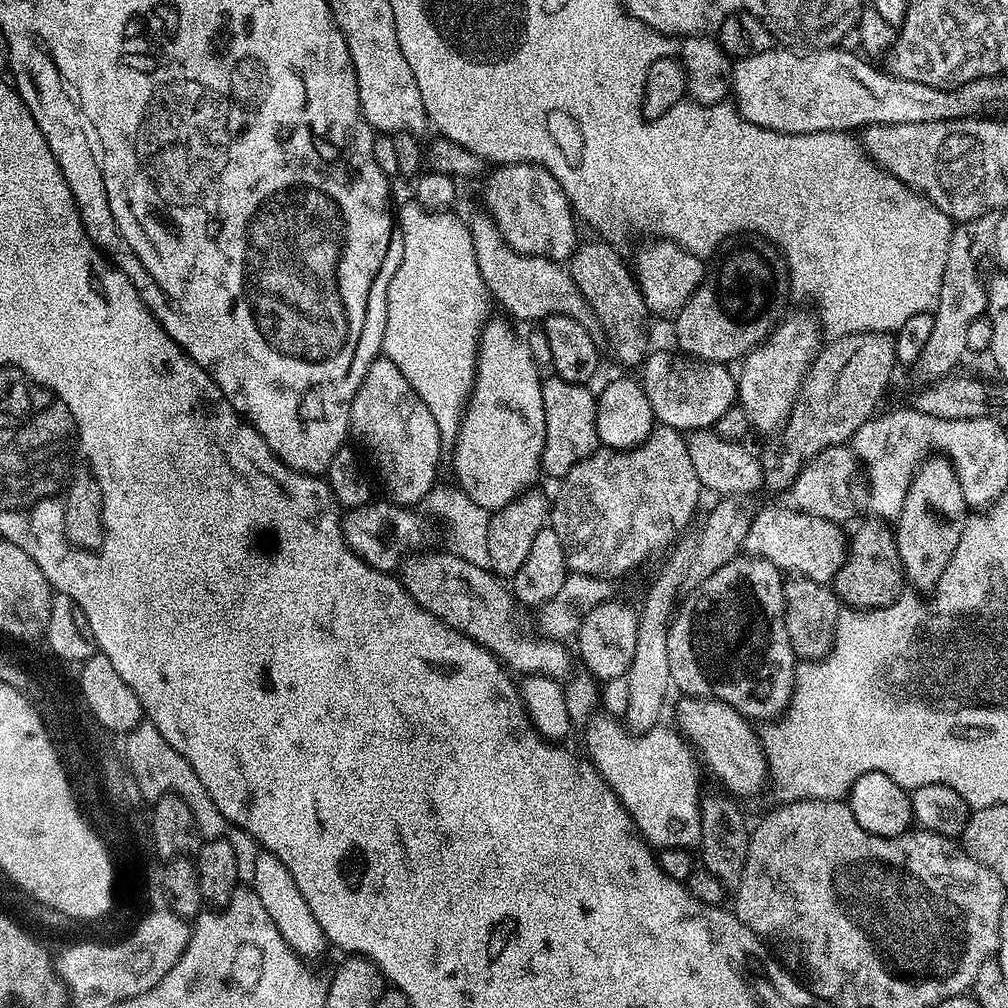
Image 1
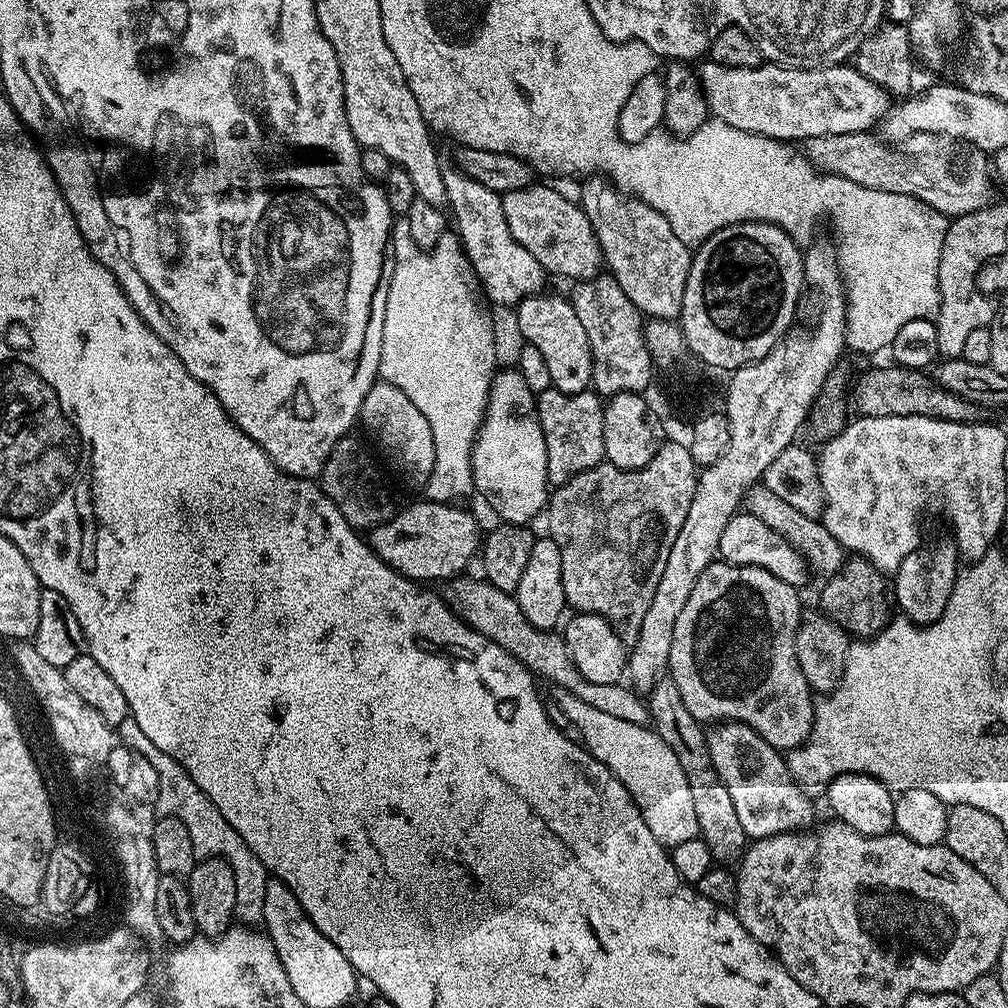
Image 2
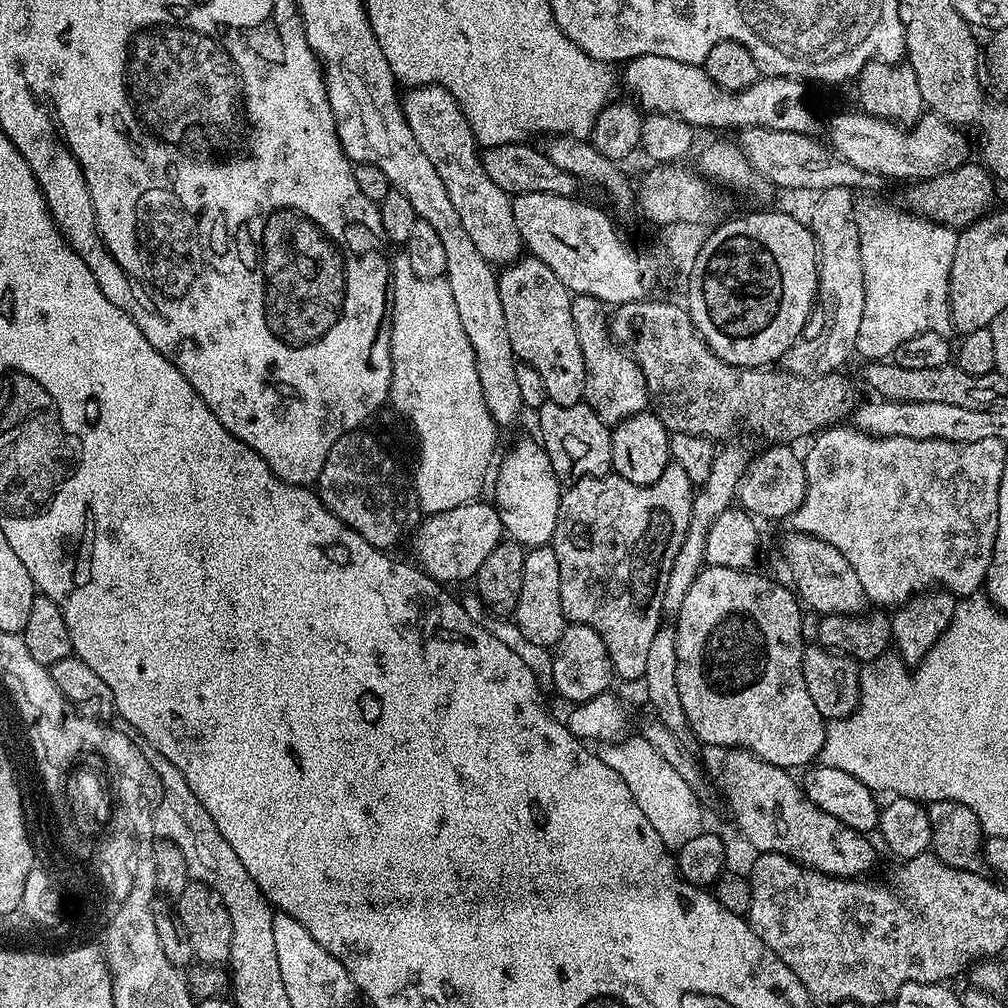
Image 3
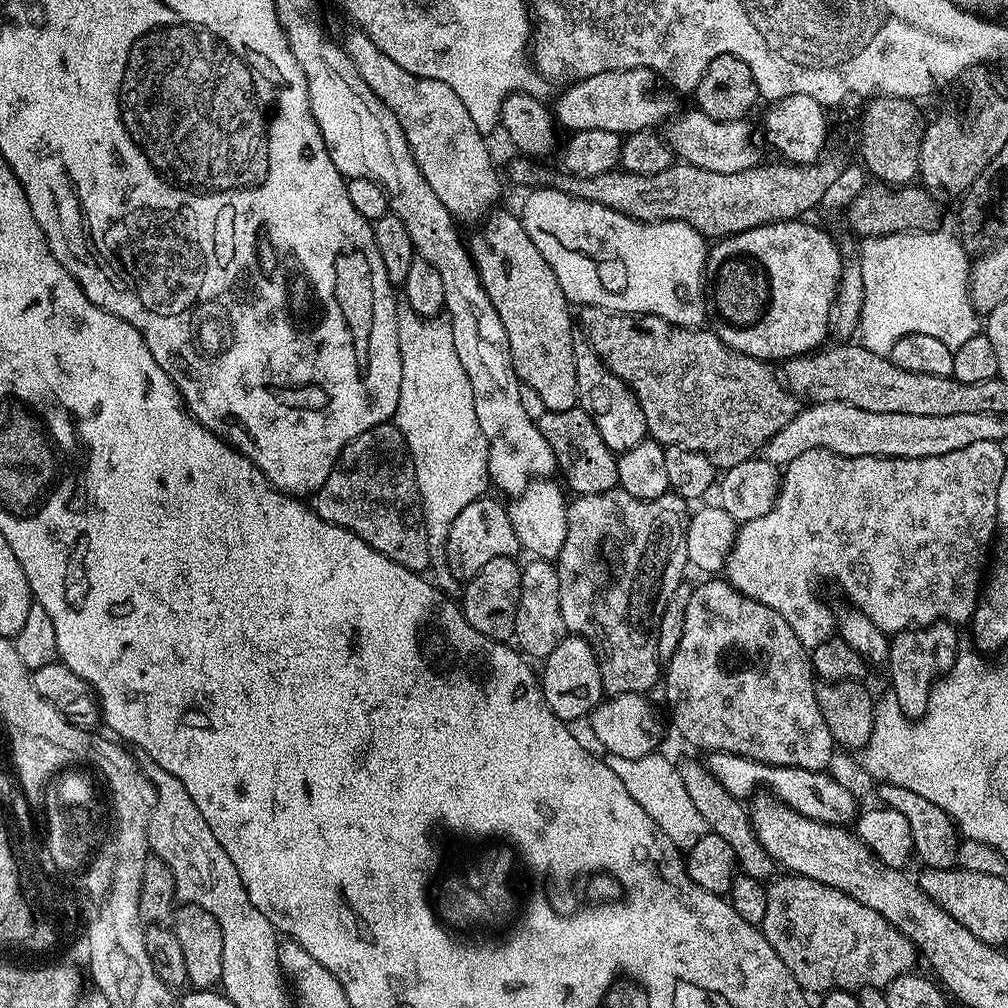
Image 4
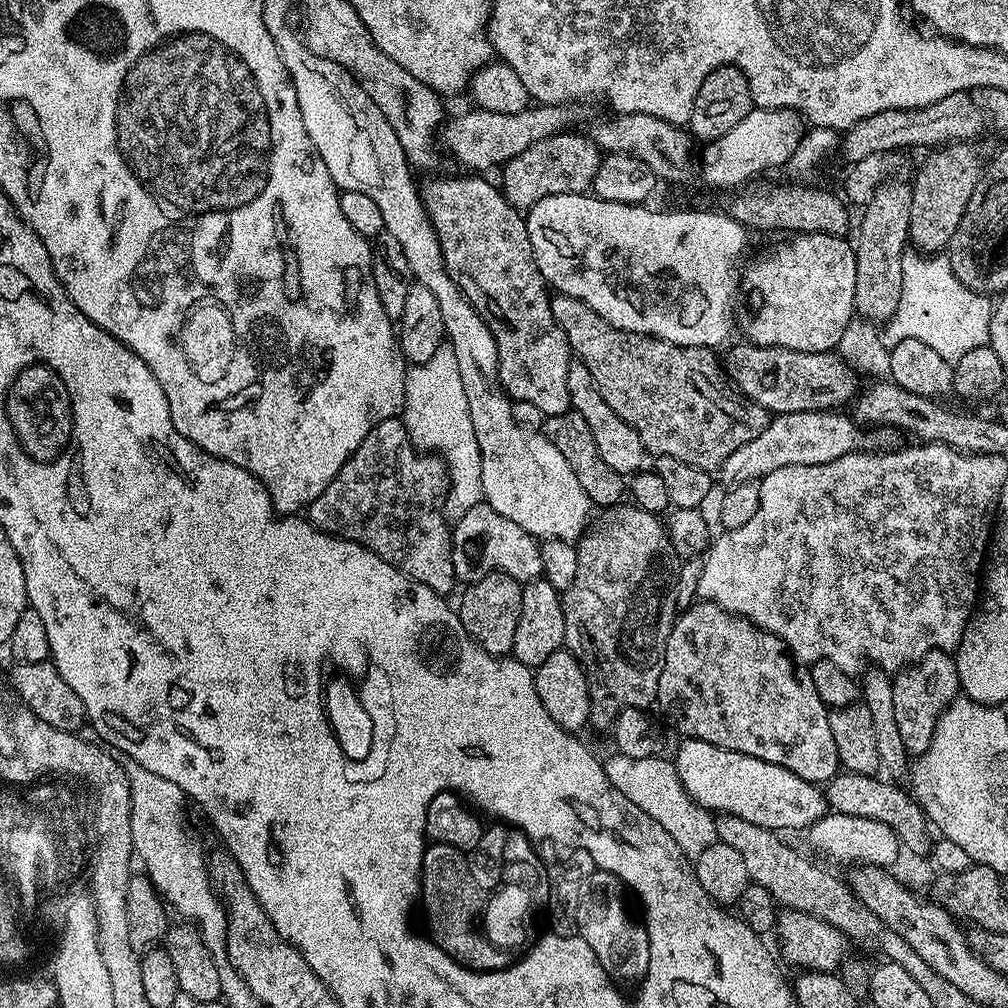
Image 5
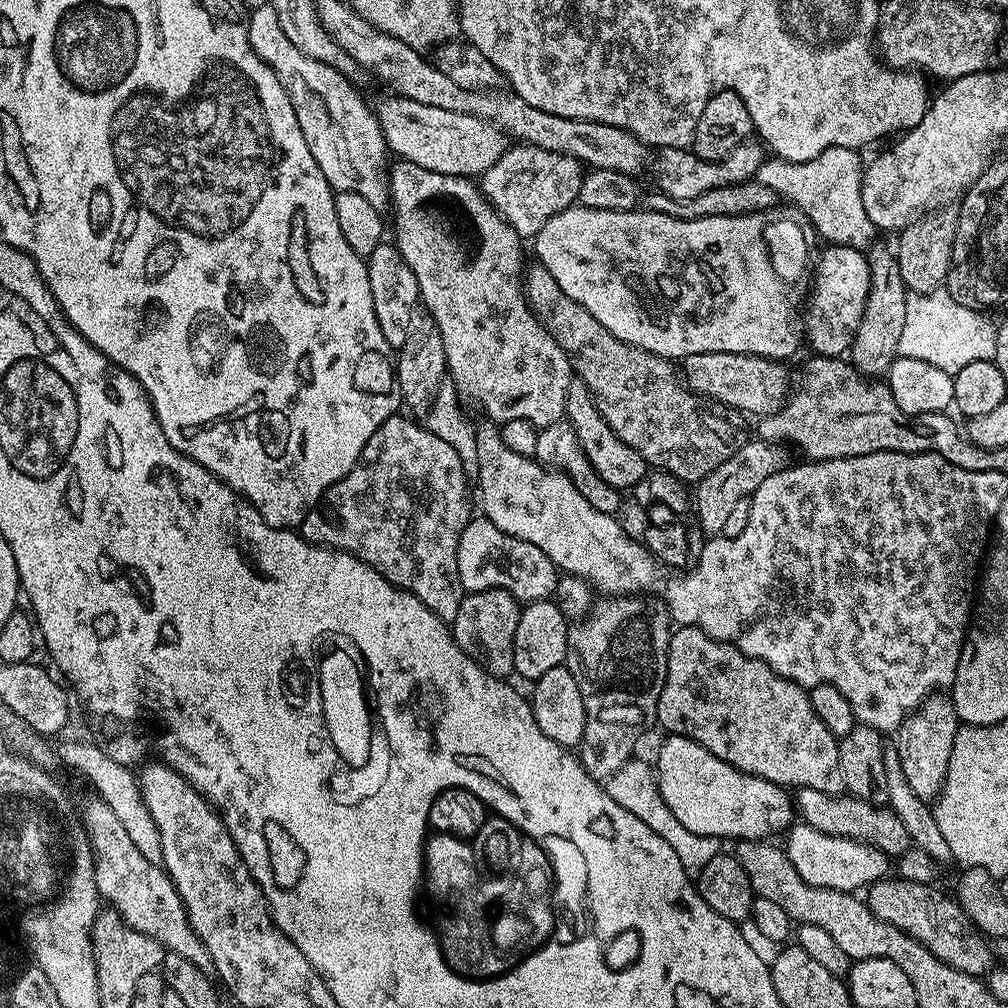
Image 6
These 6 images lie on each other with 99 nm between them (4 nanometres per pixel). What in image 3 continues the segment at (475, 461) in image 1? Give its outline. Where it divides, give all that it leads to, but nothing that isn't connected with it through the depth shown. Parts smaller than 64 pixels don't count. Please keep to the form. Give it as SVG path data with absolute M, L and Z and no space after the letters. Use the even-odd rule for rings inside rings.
M536 438L520 440L504 457L502 456L499 457L498 467L494 472L494 480L496 476L494 507L500 516L502 526L516 543L528 548L548 544L554 534L556 506L562 491L562 481L554 474L554 466L550 466L550 458L543 444Z

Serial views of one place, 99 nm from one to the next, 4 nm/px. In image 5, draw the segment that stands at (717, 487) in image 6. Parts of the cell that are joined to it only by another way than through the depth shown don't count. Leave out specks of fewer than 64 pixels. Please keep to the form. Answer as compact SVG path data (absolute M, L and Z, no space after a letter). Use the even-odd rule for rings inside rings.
M829 410L826 412L795 412L794 414L773 415L768 421L766 430L746 442L746 446L738 446L730 458L718 470L718 480L724 486L734 484L747 484L759 482L766 474L774 470L782 470L782 466L818 466L822 462L834 462L834 458L842 458L851 452L867 452L869 454L879 453L881 450L896 450L901 447L902 436L894 428L883 426L861 426L851 415L843 416L845 413L840 410Z

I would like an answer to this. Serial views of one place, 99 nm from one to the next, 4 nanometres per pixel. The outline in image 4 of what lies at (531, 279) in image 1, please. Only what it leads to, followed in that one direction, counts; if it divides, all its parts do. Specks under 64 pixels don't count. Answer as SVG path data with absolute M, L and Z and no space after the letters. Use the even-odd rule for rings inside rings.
M351 31L342 37L346 54L354 62L362 82L366 82L388 107L390 114L398 118L398 126L402 126L402 134L406 134L406 142L414 154L414 162L418 162L422 178L430 182L430 190L438 194L442 206L446 206L457 221L483 221L497 207L500 176L496 173L492 152L484 141L485 133L474 126L474 118L470 118L470 110L462 106L462 98L458 98L446 82L402 70L398 62L390 62L390 58L386 58L386 54L370 42L365 32Z

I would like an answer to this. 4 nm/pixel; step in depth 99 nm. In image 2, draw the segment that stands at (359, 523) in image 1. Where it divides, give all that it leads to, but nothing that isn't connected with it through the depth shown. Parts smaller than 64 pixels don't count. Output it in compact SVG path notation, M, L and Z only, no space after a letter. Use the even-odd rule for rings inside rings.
M420 498L417 504L397 511L386 522L377 524L370 532L374 554L408 580L447 582L463 573L482 548L482 531L476 520L455 503L437 504L435 500Z

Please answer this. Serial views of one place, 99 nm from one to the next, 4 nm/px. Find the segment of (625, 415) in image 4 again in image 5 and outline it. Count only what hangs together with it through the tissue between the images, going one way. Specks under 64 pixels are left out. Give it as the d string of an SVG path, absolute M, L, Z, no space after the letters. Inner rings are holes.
M574 358L570 362L570 370L566 374L566 390L570 390L571 411L586 418L590 434L594 434L594 443L598 445L598 454L602 454L606 466L610 466L610 470L618 470L618 474L625 478L641 471L645 467L646 453L642 438L638 438L638 430L622 422L622 418L618 418L618 414L606 406L606 398L602 398L594 378L590 378L590 370L586 370L581 360Z

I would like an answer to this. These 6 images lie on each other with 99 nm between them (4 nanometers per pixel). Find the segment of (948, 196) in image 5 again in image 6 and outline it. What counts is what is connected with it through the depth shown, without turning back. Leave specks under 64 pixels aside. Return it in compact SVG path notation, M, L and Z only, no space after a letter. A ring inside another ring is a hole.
M945 206L925 212L919 220L899 231L900 241L894 244L894 251L898 270L902 270L902 282L909 293L935 292L947 281L948 271L952 268L956 218L957 213L951 207Z

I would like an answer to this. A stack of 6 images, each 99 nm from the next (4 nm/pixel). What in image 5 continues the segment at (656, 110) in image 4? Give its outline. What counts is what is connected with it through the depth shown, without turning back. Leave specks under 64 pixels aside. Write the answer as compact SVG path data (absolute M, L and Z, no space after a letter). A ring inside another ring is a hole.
M542 104L530 106L522 114L494 114L479 110L464 112L453 120L451 117L443 125L444 148L464 167L461 169L484 174L487 168L499 169L509 160L518 158L518 154L534 146L534 142L542 142L542 138L569 131L580 116L578 109L570 104Z

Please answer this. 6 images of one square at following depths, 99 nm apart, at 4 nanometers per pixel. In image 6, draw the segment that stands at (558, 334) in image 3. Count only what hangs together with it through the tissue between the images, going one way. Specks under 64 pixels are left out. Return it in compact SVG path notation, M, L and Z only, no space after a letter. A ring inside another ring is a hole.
M397 159L391 165L388 172L388 195L390 197L390 224L396 227L394 243L397 250L406 260L406 266L414 272L414 278L418 278L418 290L420 291L420 304L434 318L438 326L438 334L442 336L442 350L446 350L446 362L448 363L447 375L450 383L460 393L465 401L477 400L484 407L484 412L489 421L503 422L522 418L530 422L538 430L550 426L554 422L565 419L564 407L566 406L566 394L570 382L574 378L572 363L566 358L562 346L554 342L554 338L540 324L540 320L532 313L528 299L524 297L524 277L526 275L526 263L524 264L524 248L522 238L496 213L489 204L483 192L467 176L451 176L450 174L438 174L434 170L426 170L423 166L414 166L414 162Z

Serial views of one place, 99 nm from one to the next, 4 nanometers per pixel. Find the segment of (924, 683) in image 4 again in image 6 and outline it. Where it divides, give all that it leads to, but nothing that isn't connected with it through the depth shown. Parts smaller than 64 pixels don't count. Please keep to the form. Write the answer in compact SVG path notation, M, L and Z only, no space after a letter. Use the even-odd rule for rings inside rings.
M933 694L927 696L895 732L894 747L902 762L902 774L906 774L906 782L910 782L910 790L914 790L918 798L932 802L939 797L944 788L946 770L950 766L950 750L954 746L957 731L958 721L951 699L944 694Z

